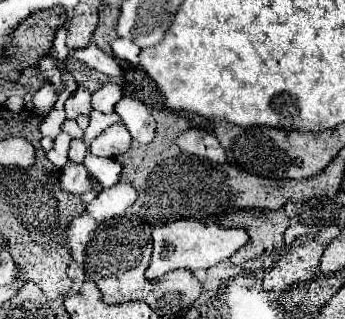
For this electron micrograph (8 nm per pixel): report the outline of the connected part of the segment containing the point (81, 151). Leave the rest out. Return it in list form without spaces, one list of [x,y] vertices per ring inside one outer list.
[[[73,140],[71,150],[69,150],[69,162],[81,164],[85,156],[87,156],[87,146],[83,144],[83,140]]]

